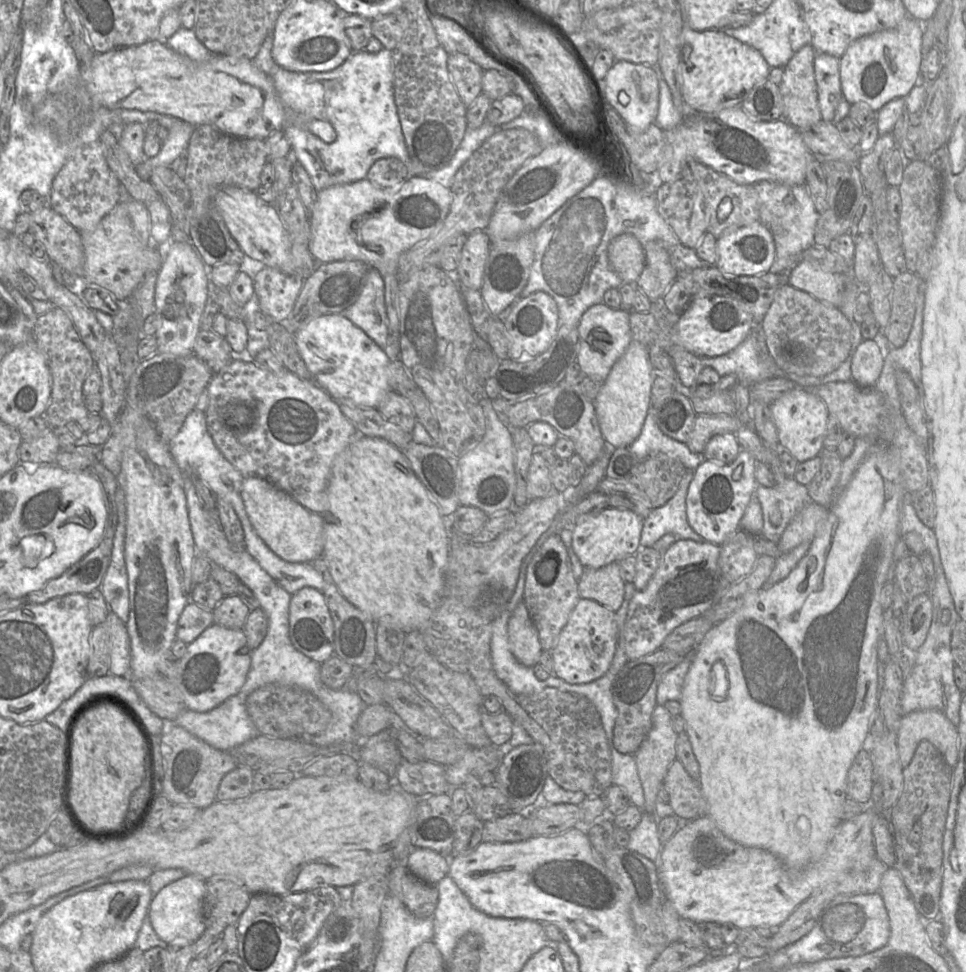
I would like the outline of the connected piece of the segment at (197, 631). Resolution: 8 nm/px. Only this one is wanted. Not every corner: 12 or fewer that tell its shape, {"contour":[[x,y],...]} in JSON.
{"contour":[[189,601],[177,639],[190,644],[213,623],[213,611]]}

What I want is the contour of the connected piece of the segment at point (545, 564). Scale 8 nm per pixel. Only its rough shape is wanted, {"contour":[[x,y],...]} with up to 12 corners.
{"contour":[[550,536],[526,570],[523,601],[552,651],[580,599],[568,551]]}

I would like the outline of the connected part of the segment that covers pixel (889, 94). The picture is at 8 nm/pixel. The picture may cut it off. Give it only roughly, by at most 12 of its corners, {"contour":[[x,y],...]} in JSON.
{"contour":[[923,23],[849,45],[842,96],[875,112],[921,77]]}

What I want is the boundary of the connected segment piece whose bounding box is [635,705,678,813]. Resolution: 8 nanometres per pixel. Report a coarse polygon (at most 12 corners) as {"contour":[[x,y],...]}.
{"contour":[[664,705],[635,756],[645,797],[655,813],[657,792],[676,760],[678,735]]}

